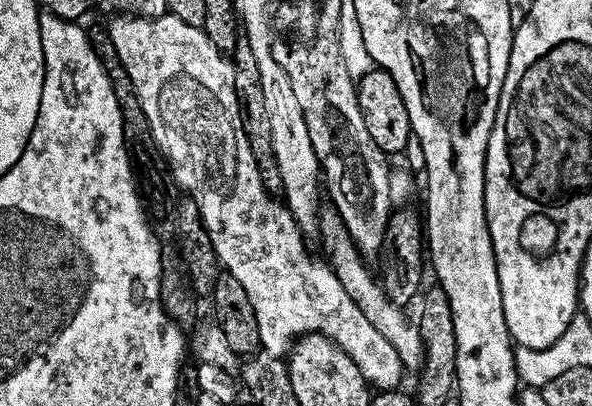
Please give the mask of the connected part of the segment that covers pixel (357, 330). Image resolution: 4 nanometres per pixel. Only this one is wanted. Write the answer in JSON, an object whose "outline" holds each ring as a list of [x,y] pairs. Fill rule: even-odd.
{"outline":[[[156,16],[153,18],[122,18],[119,24],[109,25],[108,31],[116,46],[116,54],[130,75],[142,113],[150,127],[150,134],[157,151],[170,163],[169,175],[189,199],[200,206],[200,218],[212,238],[218,263],[244,286],[256,310],[256,326],[260,326],[261,351],[285,357],[294,347],[294,341],[311,332],[320,332],[334,340],[356,362],[367,385],[378,390],[390,390],[404,375],[402,359],[388,338],[364,318],[360,306],[348,298],[348,290],[340,286],[333,268],[325,259],[313,260],[306,249],[307,237],[300,230],[294,215],[281,199],[267,192],[244,134],[242,111],[234,85],[234,65],[196,26],[188,26],[180,18]]]}

